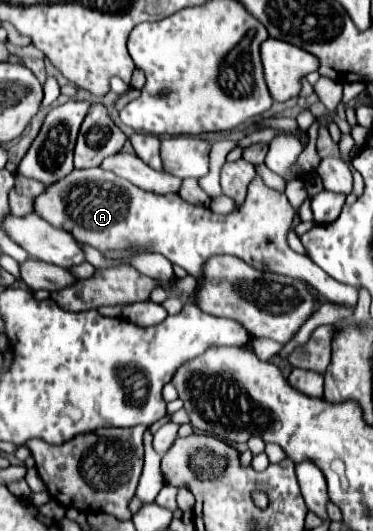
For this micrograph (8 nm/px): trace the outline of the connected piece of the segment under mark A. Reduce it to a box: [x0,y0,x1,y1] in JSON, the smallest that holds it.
[35,167,357,309]

